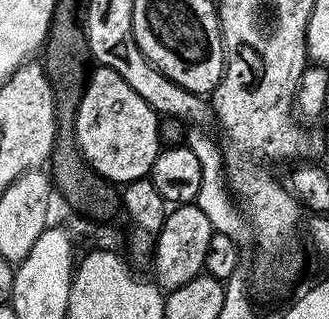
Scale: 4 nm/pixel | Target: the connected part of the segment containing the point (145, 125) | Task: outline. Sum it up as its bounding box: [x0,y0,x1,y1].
[75,67,161,183]

